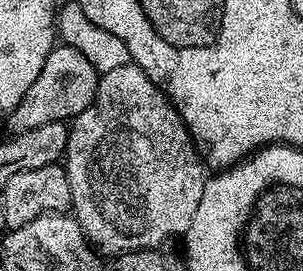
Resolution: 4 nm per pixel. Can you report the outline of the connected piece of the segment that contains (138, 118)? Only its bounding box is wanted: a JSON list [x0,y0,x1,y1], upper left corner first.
[65,63,209,255]

